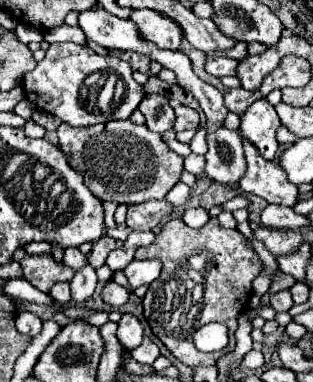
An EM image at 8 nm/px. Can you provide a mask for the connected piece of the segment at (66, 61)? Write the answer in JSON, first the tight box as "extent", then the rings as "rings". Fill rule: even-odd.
{"extent":[22,42,146,126],"rings":[[[74,42],[50,44],[44,60],[40,60],[32,72],[24,74],[22,88],[26,92],[26,98],[38,110],[58,116],[70,126],[92,126],[98,122],[128,120],[146,96],[142,84],[132,78],[128,62],[118,56],[100,56],[94,50],[78,46]],[[106,88],[112,90],[112,96],[108,108],[100,108],[100,94]]]}

